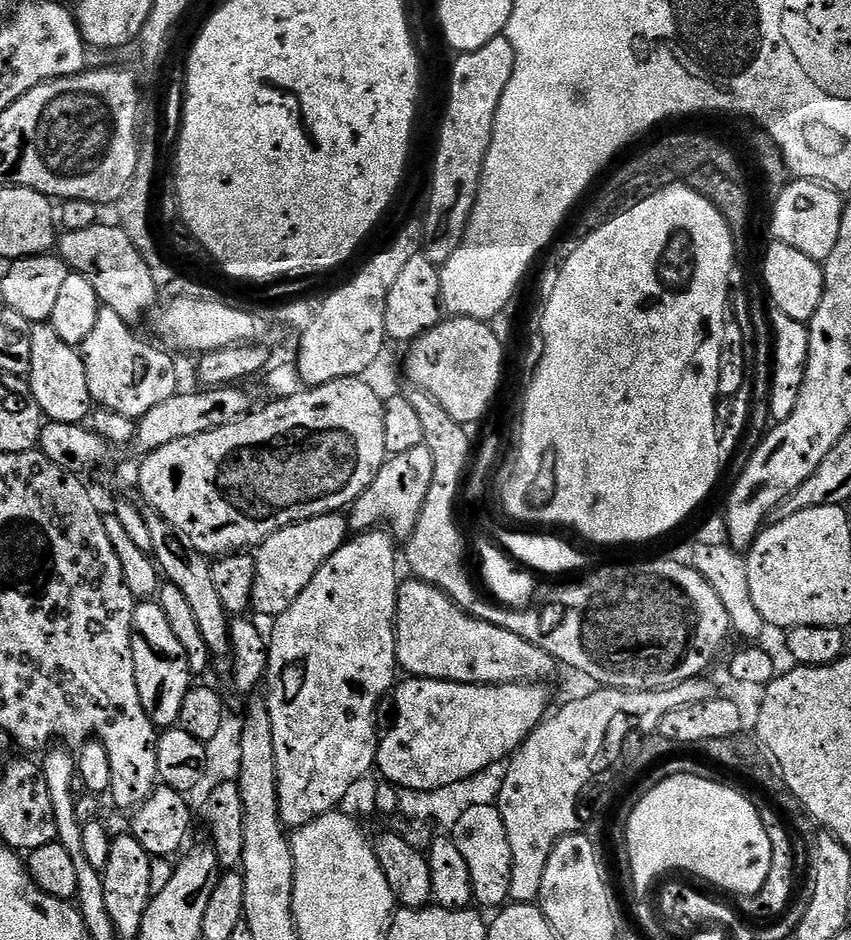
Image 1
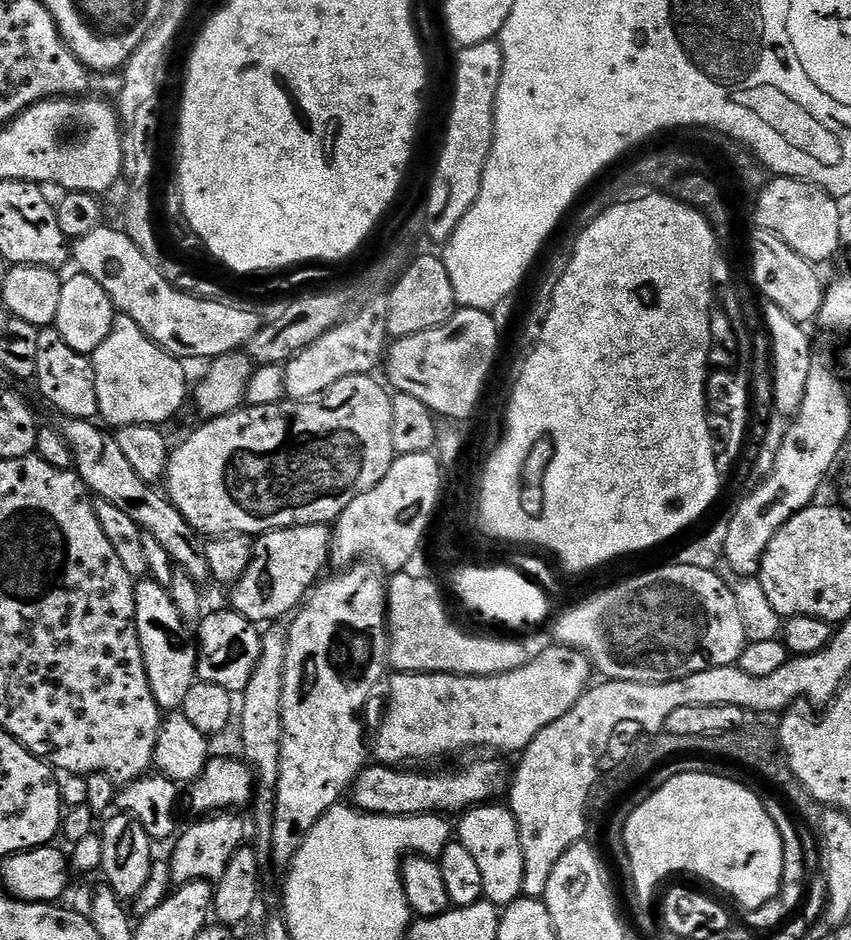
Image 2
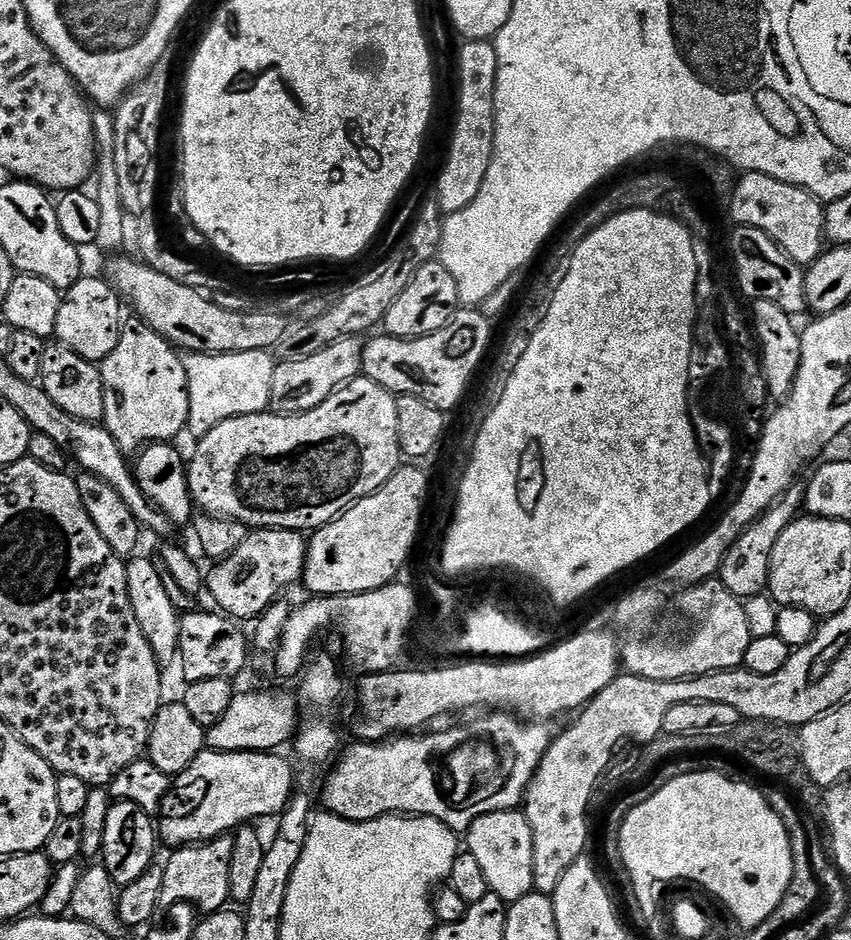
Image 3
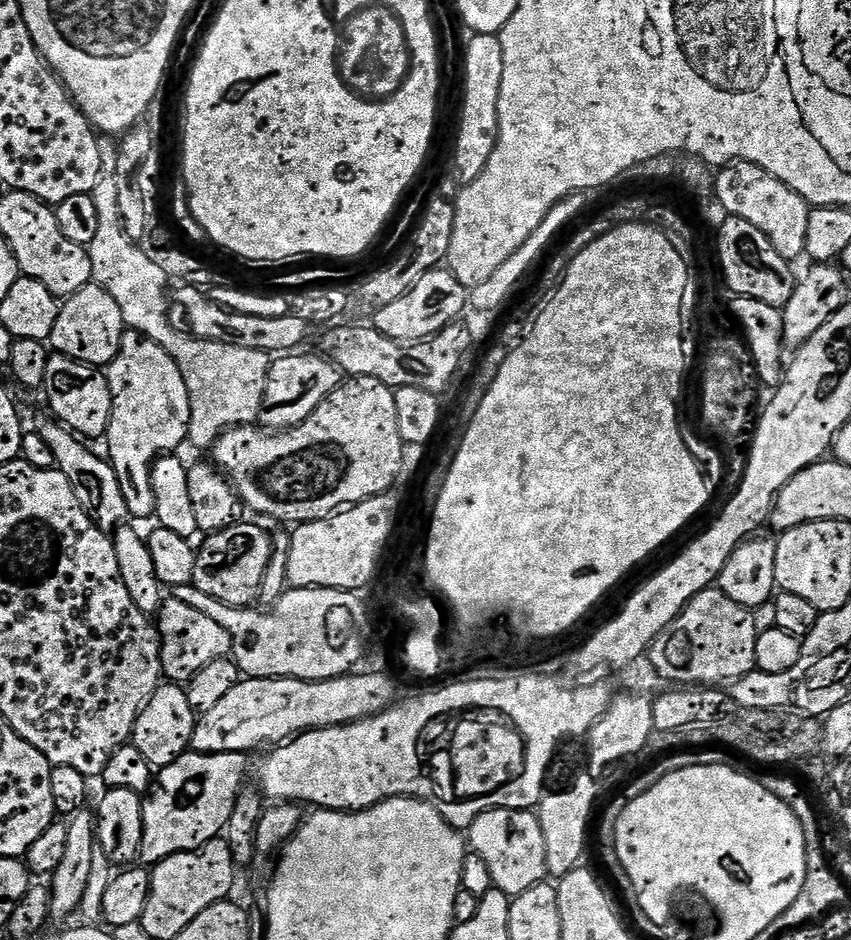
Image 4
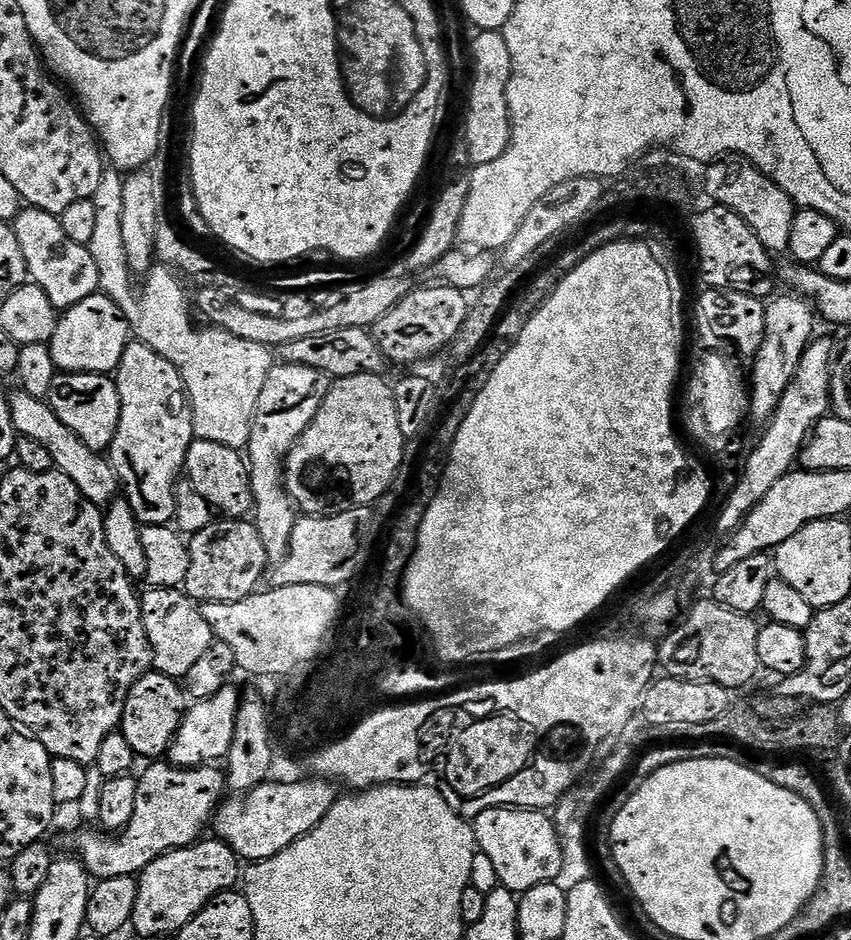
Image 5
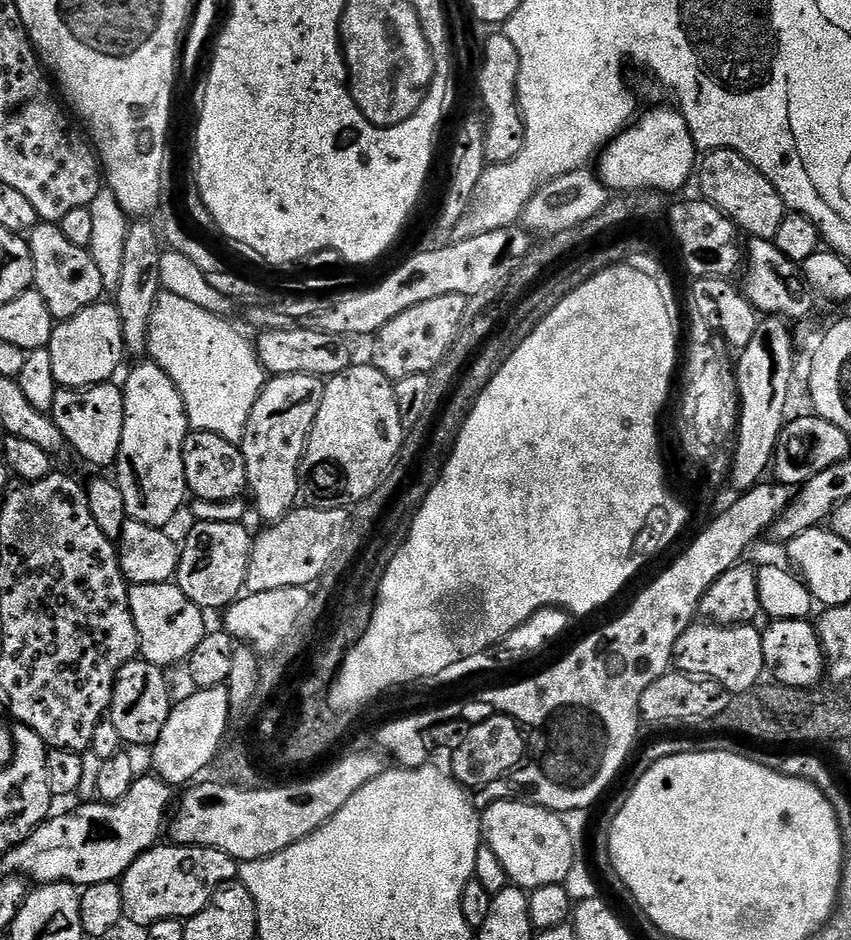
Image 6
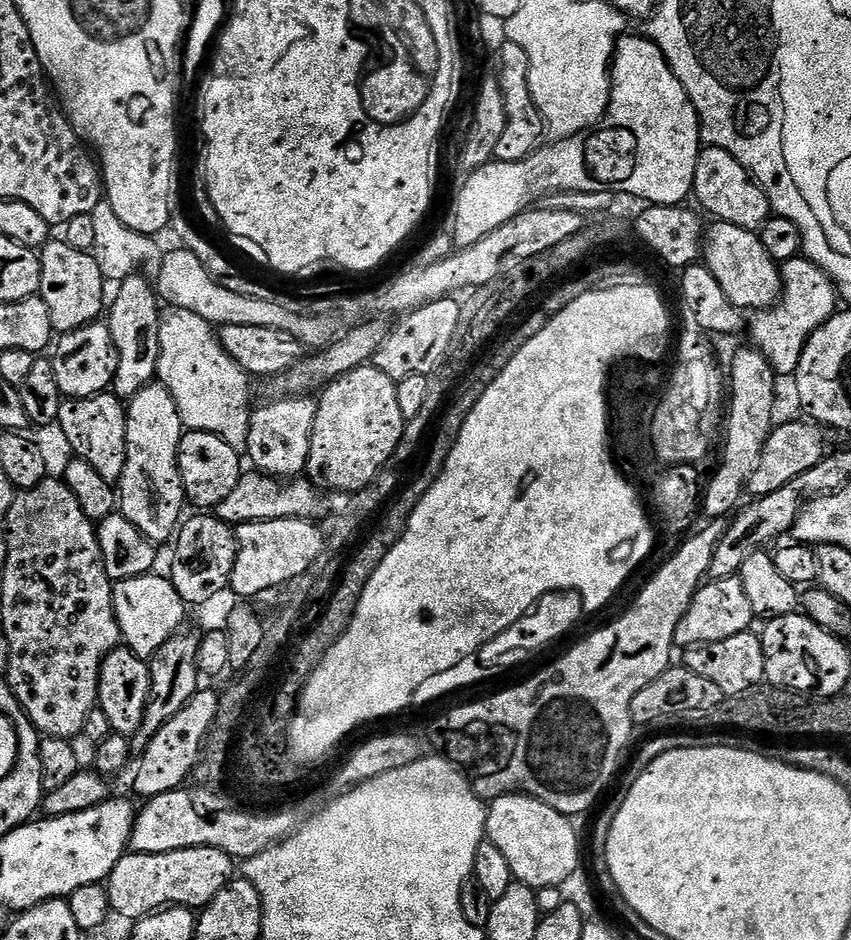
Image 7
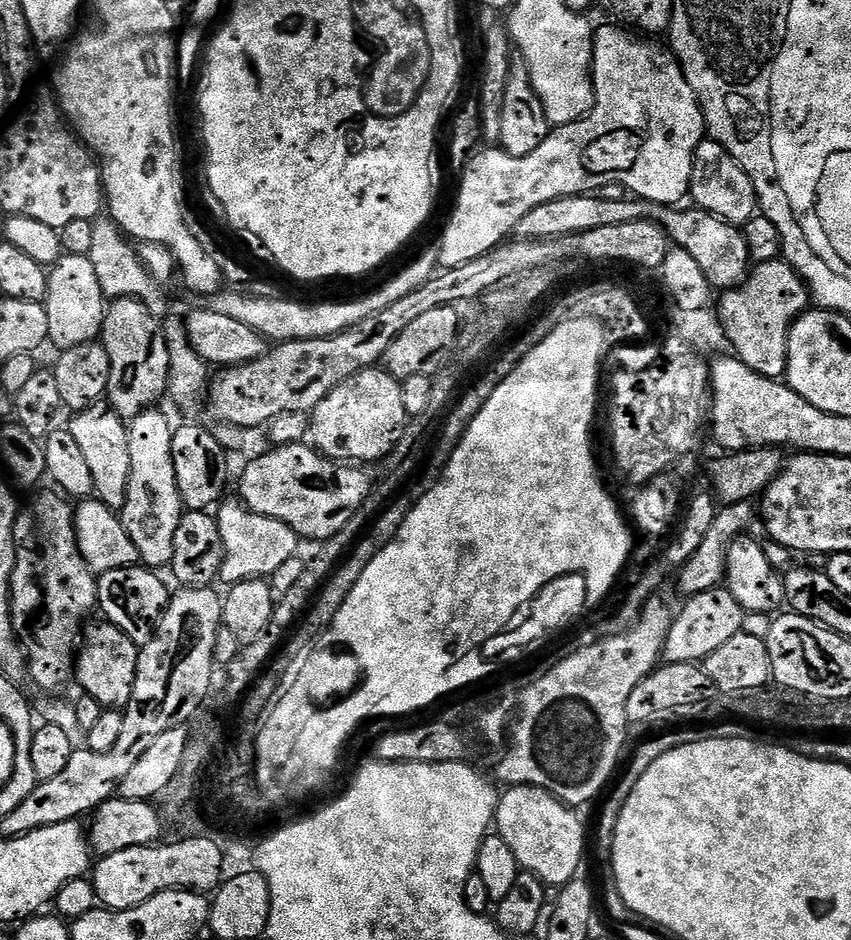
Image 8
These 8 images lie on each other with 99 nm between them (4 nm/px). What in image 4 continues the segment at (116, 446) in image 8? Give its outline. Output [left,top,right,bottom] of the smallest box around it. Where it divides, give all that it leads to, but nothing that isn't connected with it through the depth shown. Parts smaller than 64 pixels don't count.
[42,354,112,437]

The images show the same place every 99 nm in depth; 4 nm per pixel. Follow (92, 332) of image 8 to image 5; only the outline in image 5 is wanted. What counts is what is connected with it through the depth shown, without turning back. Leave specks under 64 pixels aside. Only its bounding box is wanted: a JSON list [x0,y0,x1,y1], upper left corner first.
[14,206,100,310]

